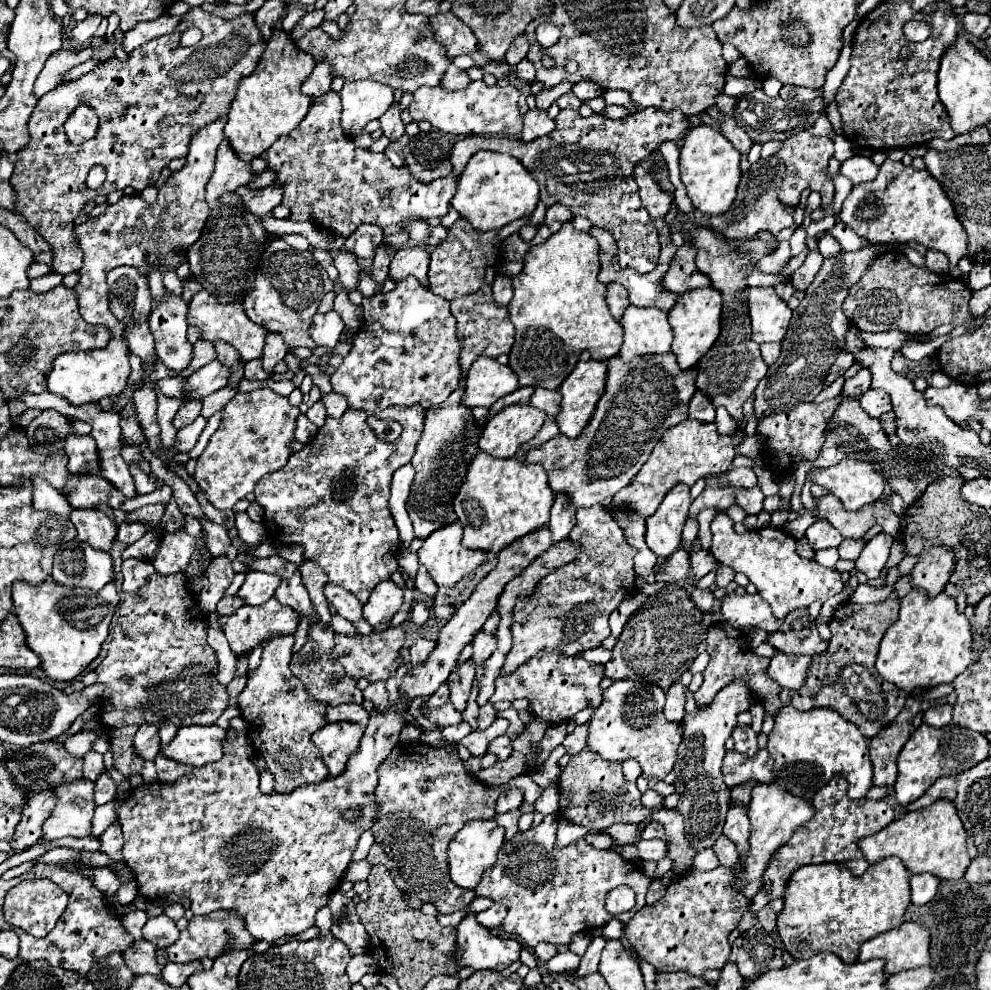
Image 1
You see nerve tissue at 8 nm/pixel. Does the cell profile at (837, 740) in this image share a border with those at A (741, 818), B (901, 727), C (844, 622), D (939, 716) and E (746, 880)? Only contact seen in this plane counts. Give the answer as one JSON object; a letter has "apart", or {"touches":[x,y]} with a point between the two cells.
{"A":"apart","B":{"touches":[870,761]},"C":{"touches":[835,712]},"D":"apart","E":{"touches":[790,792]}}

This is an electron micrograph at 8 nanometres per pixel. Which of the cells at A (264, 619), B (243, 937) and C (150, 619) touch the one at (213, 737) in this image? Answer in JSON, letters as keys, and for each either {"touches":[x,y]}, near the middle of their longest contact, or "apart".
{"A":"apart","B":"apart","C":{"touches":[197,724]}}

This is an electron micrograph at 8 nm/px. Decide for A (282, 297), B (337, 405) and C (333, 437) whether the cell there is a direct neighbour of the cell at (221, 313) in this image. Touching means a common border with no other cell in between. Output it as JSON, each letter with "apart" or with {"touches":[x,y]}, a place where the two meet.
{"A":{"touches":[252,320]},"B":"apart","C":"apart"}

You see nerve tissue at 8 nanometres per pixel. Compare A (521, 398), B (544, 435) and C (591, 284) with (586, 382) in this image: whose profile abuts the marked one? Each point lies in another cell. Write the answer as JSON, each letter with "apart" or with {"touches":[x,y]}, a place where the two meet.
{"A":"apart","B":{"touches":[558,427]},"C":{"touches":[577,363]}}

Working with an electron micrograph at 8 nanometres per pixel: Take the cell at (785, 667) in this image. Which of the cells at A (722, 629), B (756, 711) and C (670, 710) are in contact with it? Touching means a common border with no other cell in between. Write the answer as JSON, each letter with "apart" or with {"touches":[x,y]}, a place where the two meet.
{"A":{"touches":[772,677]},"B":"apart","C":"apart"}

